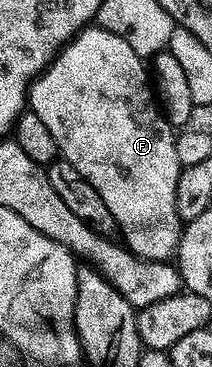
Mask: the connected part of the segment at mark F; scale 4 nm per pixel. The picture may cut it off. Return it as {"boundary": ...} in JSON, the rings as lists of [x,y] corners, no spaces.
{"boundary":[[[89,25],[57,55],[56,60],[48,66],[47,71],[33,82],[30,88],[30,111],[35,114],[42,124],[46,125],[51,137],[56,142],[59,154],[63,162],[74,165],[94,189],[98,189],[98,197],[106,201],[106,209],[114,217],[119,234],[124,234],[123,242],[128,250],[133,251],[139,259],[154,261],[155,263],[166,263],[177,258],[180,250],[180,237],[182,234],[182,224],[178,217],[178,185],[180,184],[180,173],[182,170],[176,148],[177,132],[173,130],[171,124],[164,117],[164,112],[157,100],[157,93],[150,82],[150,71],[145,60],[140,59],[138,53],[121,36],[116,36],[107,29],[99,25]]]}

